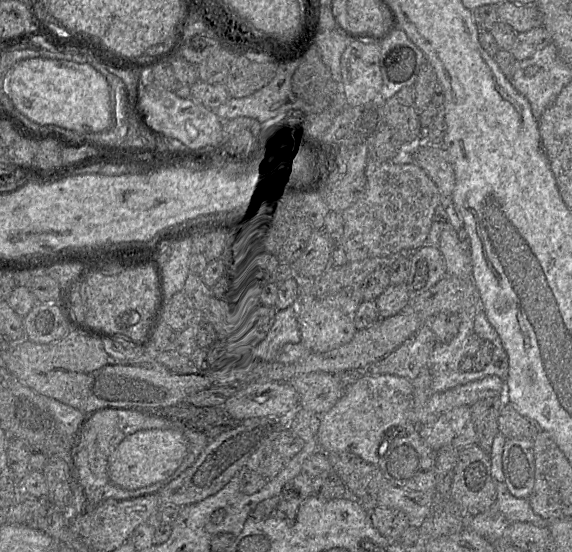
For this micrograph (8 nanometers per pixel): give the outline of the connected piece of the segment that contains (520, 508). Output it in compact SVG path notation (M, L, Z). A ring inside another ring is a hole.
M504 482L496 483L496 508L509 523L527 522L538 527L547 527L549 521L535 514L528 499L514 497Z

